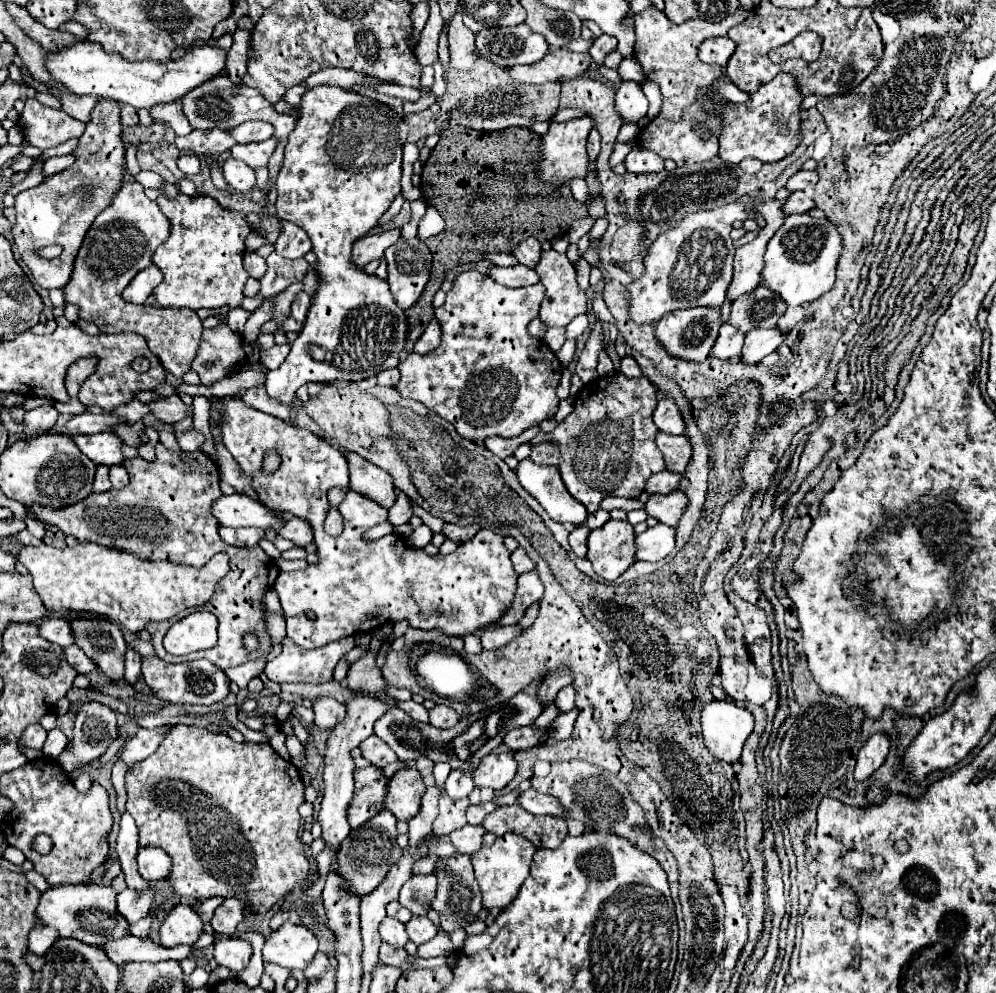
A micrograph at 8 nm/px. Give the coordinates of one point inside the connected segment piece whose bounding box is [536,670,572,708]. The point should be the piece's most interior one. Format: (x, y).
(553, 682)

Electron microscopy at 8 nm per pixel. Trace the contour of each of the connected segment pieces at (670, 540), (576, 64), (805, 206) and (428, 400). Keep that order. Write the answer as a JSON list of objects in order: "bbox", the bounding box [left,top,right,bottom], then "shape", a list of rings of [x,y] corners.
[{"bbox":[636,524,674,562],"shape":[[[658,524],[636,536],[636,560],[660,562],[674,550],[674,528]]]},{"bbox":[506,48,590,84],"shape":[[[560,48],[560,50],[548,52],[536,64],[512,66],[506,72],[518,84],[546,84],[546,82],[564,80],[564,78],[576,78],[588,70],[588,64],[590,64],[588,52],[578,54],[566,48]]]},{"bbox":[782,192,814,216],"shape":[[[792,192],[786,198],[784,206],[782,206],[782,210],[786,212],[786,216],[788,214],[796,214],[796,212],[808,212],[810,208],[814,208],[814,202],[806,196],[806,192]]]},{"bbox":[396,270,560,442],"shape":[[[468,270],[468,272],[462,272],[454,278],[452,282],[452,290],[446,294],[446,302],[444,306],[436,308],[436,318],[442,326],[442,342],[436,350],[432,350],[430,354],[424,354],[424,356],[418,356],[416,352],[410,352],[400,364],[398,364],[398,370],[400,370],[400,382],[396,384],[396,390],[400,392],[402,398],[412,398],[416,402],[422,402],[428,410],[436,412],[440,418],[448,420],[450,424],[454,424],[456,432],[472,442],[482,442],[484,438],[488,436],[520,436],[524,430],[532,428],[532,426],[538,426],[540,422],[552,418],[558,410],[558,404],[560,404],[560,398],[556,396],[556,386],[560,382],[560,360],[556,358],[556,354],[546,346],[544,340],[538,340],[538,338],[532,338],[526,330],[528,322],[532,318],[538,316],[538,308],[540,308],[540,302],[544,298],[544,286],[538,282],[538,284],[532,284],[532,286],[526,286],[526,288],[506,288],[502,284],[496,284],[496,280],[492,280],[488,274],[482,274],[482,272],[476,272],[476,270]]]}]

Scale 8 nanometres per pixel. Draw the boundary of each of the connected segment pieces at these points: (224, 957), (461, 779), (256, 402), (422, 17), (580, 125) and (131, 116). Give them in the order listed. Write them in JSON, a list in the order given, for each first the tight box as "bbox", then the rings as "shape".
[{"bbox":[214,938,252,972],"shape":[[[222,938],[214,944],[214,960],[232,972],[240,972],[248,966],[252,946],[242,938]]]},{"bbox":[444,770,474,798],"shape":[[[452,770],[444,782],[444,790],[450,798],[466,798],[474,790],[472,774],[464,774],[460,770]]]},{"bbox":[242,386,292,422],"shape":[[[264,386],[260,388],[250,388],[246,390],[244,398],[242,398],[248,406],[256,408],[256,410],[262,410],[266,414],[272,414],[272,416],[278,416],[282,418],[284,422],[290,422],[290,414],[292,414],[292,404],[280,404],[280,400],[272,400]]]},{"bbox":[407,2,429,49],"shape":[[[428,2],[418,3],[412,10],[410,15],[413,24],[413,33],[411,37],[407,40],[409,47],[412,49],[411,44],[414,39],[419,39],[420,33],[422,32],[426,21],[429,17],[429,6]]]},{"bbox":[538,116,592,186],"shape":[[[588,116],[582,118],[572,118],[568,122],[560,124],[550,124],[548,134],[542,138],[542,162],[538,166],[540,178],[552,186],[562,186],[570,184],[574,176],[584,178],[588,174],[588,156],[586,156],[586,138],[592,130],[592,120]]]},{"bbox":[120,104,140,126],"shape":[[[120,104],[122,112],[120,112],[120,120],[124,126],[136,126],[140,120],[138,120],[138,114],[136,114],[136,108],[132,108],[130,104]]]}]

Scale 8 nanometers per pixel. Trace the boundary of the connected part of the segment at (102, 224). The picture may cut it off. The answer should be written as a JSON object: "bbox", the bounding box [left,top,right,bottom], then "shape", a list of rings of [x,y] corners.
{"bbox":[62,182,202,378],"shape":[[[124,182],[112,204],[90,226],[86,246],[80,248],[74,260],[72,280],[68,280],[62,292],[68,304],[78,306],[78,316],[96,324],[100,332],[140,334],[150,352],[158,356],[160,364],[174,376],[182,378],[190,370],[190,362],[200,344],[202,320],[198,314],[188,308],[160,308],[122,300],[122,290],[126,288],[128,280],[152,264],[152,254],[164,240],[168,240],[168,236],[170,220],[160,212],[154,200],[144,194],[144,186],[138,182]]]}

